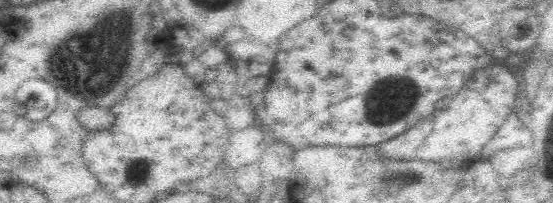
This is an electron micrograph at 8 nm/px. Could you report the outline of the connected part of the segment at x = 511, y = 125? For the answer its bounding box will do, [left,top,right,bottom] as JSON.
[477,110,532,162]

